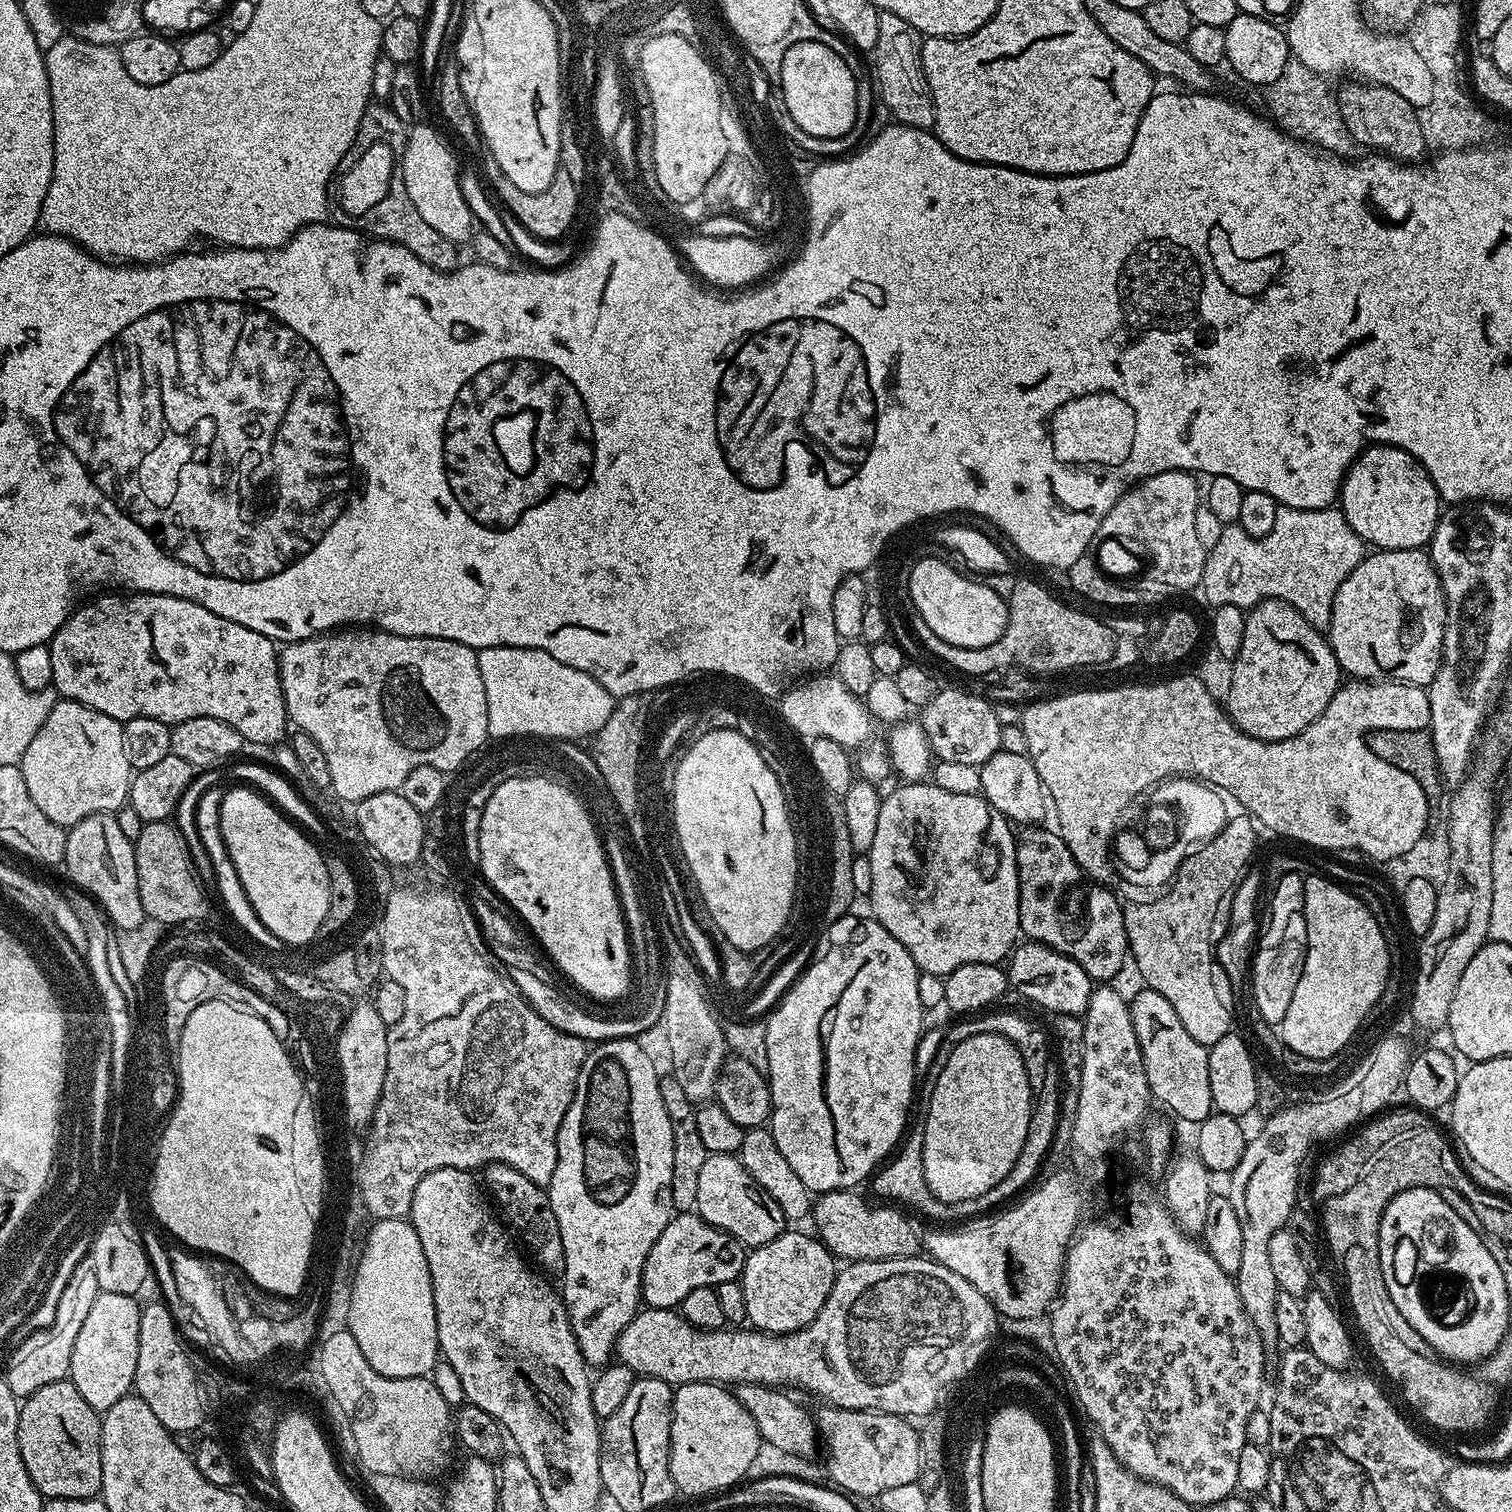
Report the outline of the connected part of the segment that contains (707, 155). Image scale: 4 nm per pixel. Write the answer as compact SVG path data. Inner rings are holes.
M673 33L649 35L643 41L638 70L652 103L654 179L665 197L688 200L688 196L699 194L700 188L706 190L708 172L715 170L724 153L724 136L720 136L720 120L716 120L714 77L700 64L700 55Z

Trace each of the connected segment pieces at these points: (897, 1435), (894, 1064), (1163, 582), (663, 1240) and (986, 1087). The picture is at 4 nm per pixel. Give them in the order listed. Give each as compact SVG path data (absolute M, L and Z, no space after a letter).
M820 1406L814 1412L819 1439L828 1447L828 1476L841 1492L852 1498L879 1497L894 1486L917 1483L920 1472L920 1434L902 1416L885 1412L846 1410Z
M874 918L867 919L857 926L856 937L853 940L848 940L845 944L836 944L833 948L826 949L821 956L817 955L797 978L796 983L781 997L780 1003L766 1016L766 1079L772 1092L770 1131L774 1142L778 1142L778 1150L782 1150L786 1162L790 1162L794 1169L794 1174L798 1174L798 1178L806 1182L806 1186L813 1194L855 1189L860 1186L856 1184L862 1183L864 1179L865 1183L877 1171L878 1165L895 1153L909 1127L908 1107L912 1104L912 1092L914 1096L918 1088L915 1048L926 1028L926 1010L918 998L918 978L921 971L916 967L914 958L910 958L910 950L906 950L906 946L902 946L902 942L898 942L898 938L894 938L894 934L886 930L886 926L882 926Z
M1163 472L1146 477L1114 502L1110 514L1106 514L1102 526L1098 526L1096 540L1112 537L1125 542L1137 540L1148 551L1152 576L1157 580L1153 581L1161 589L1173 588L1176 592L1199 589L1208 553L1197 539L1194 527L1194 514L1202 504L1202 488L1196 485L1196 480L1190 472Z
M695 1211L676 1212L666 1230L658 1234L658 1242L654 1242L650 1254L646 1254L640 1283L643 1303L650 1308L679 1309L690 1290L698 1290L698 1286L715 1288L717 1284L737 1279L744 1271L745 1255L745 1245L710 1226Z
M993 1032L974 1034L951 1048L934 1090L926 1097L926 1104L928 1116L923 1117L922 1170L926 1186L936 1199L946 1206L967 1205L969 1200L986 1194L990 1186L998 1186L998 1182L1010 1174L1026 1142L1032 1117L1032 1091L1022 1054L1005 1036Z

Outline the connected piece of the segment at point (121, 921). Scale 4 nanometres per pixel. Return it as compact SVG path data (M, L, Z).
M99 812L90 818L82 818L74 827L67 829L66 854L64 855L63 871L68 871L68 876L73 885L88 893L93 901L102 909L109 921L117 924L117 929L137 928L143 924L146 917L142 898L138 894L138 866L136 865L136 850L133 841L118 830L115 815Z

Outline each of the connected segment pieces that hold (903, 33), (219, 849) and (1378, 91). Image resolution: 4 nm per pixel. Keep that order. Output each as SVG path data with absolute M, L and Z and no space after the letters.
M880 12L878 18L878 42L872 49L871 59L876 59L876 80L874 76L874 84L878 89L878 96L884 99L884 104L893 112L895 119L899 123L910 126L911 128L931 129L936 122L934 114L934 102L932 101L932 91L924 77L924 67L920 61L920 46L922 43L921 33L917 32L914 26L910 26L910 22L906 22L906 18L898 18L898 14L890 14L889 12Z
M212 786L204 791L197 804L194 804L193 812L195 814L195 828L197 840L202 842L207 854L210 855L211 865L215 872L215 889L218 890L223 904L226 906L233 920L256 942L272 950L283 949L284 943L277 938L271 930L261 921L254 911L248 895L245 893L238 878L238 872L234 868L233 860L230 858L225 846L225 839L221 832L221 802L224 797L225 789L223 787Z
M1348 82L1338 92L1338 101L1346 128L1361 149L1364 147L1364 150L1390 156L1396 162L1420 162L1425 159L1426 141L1418 122L1418 109L1406 102L1402 94L1394 94L1394 90L1377 84Z

